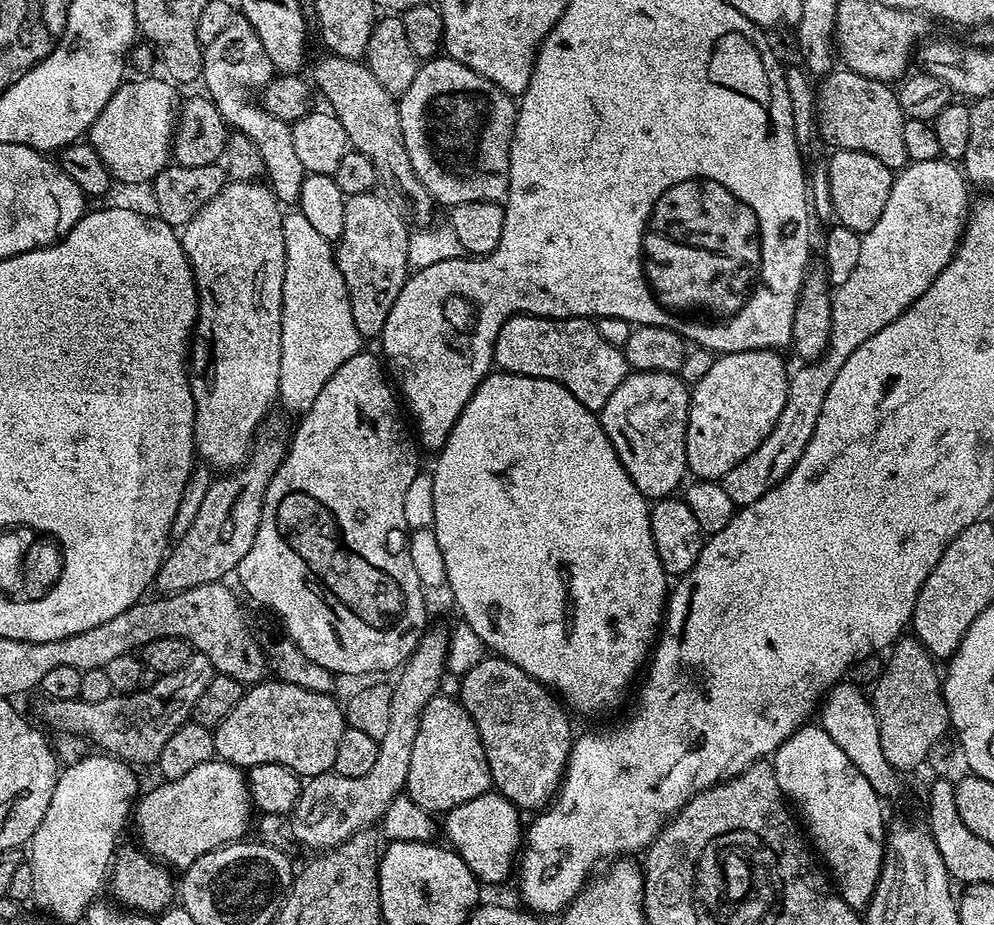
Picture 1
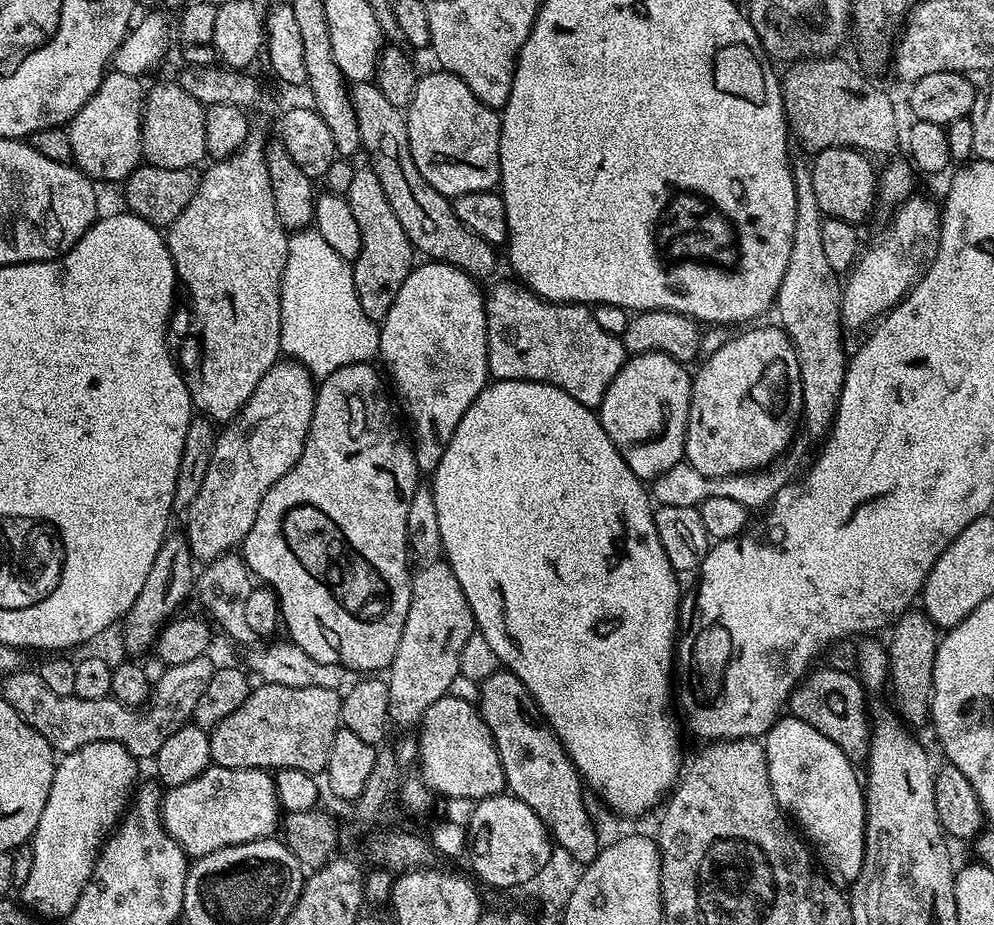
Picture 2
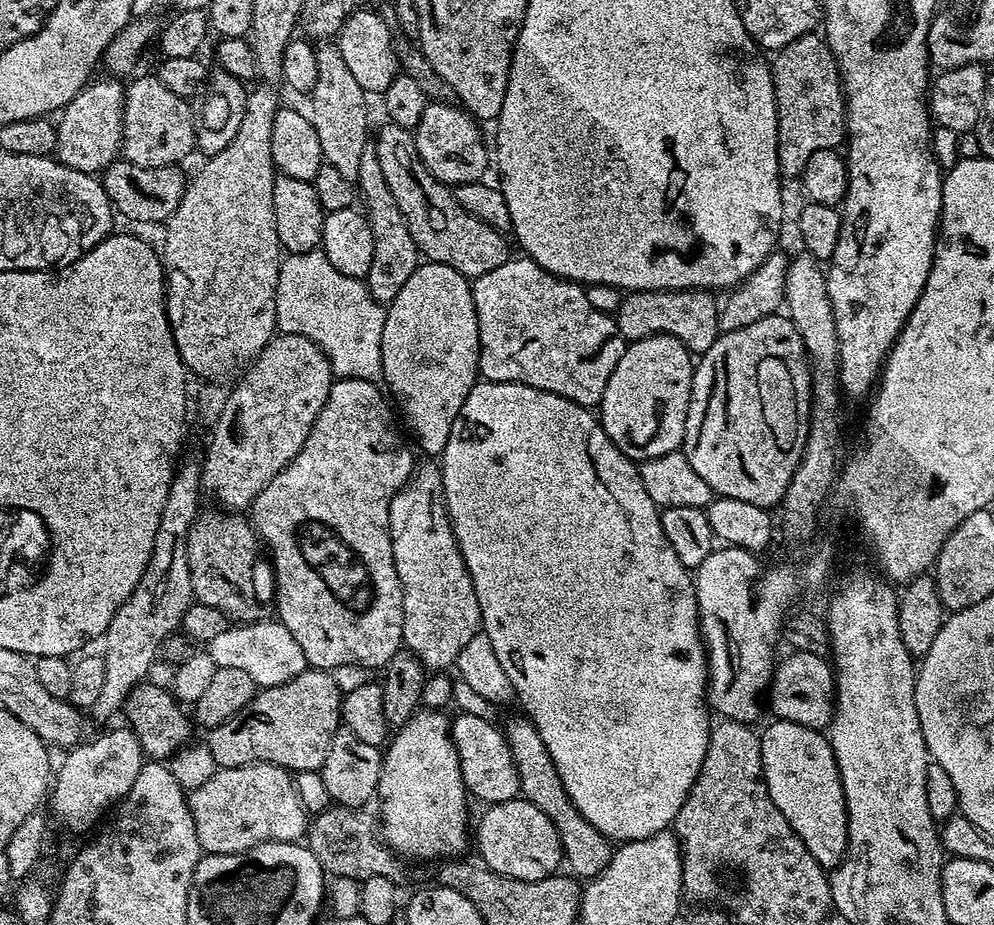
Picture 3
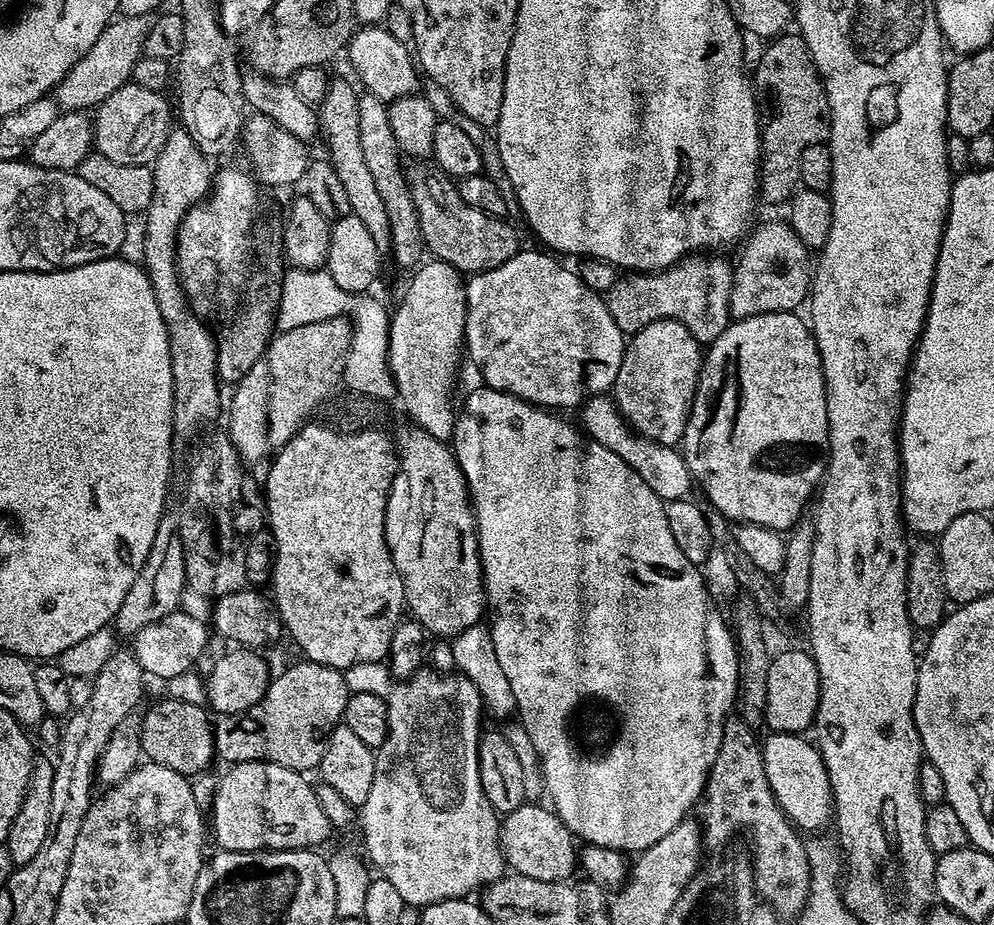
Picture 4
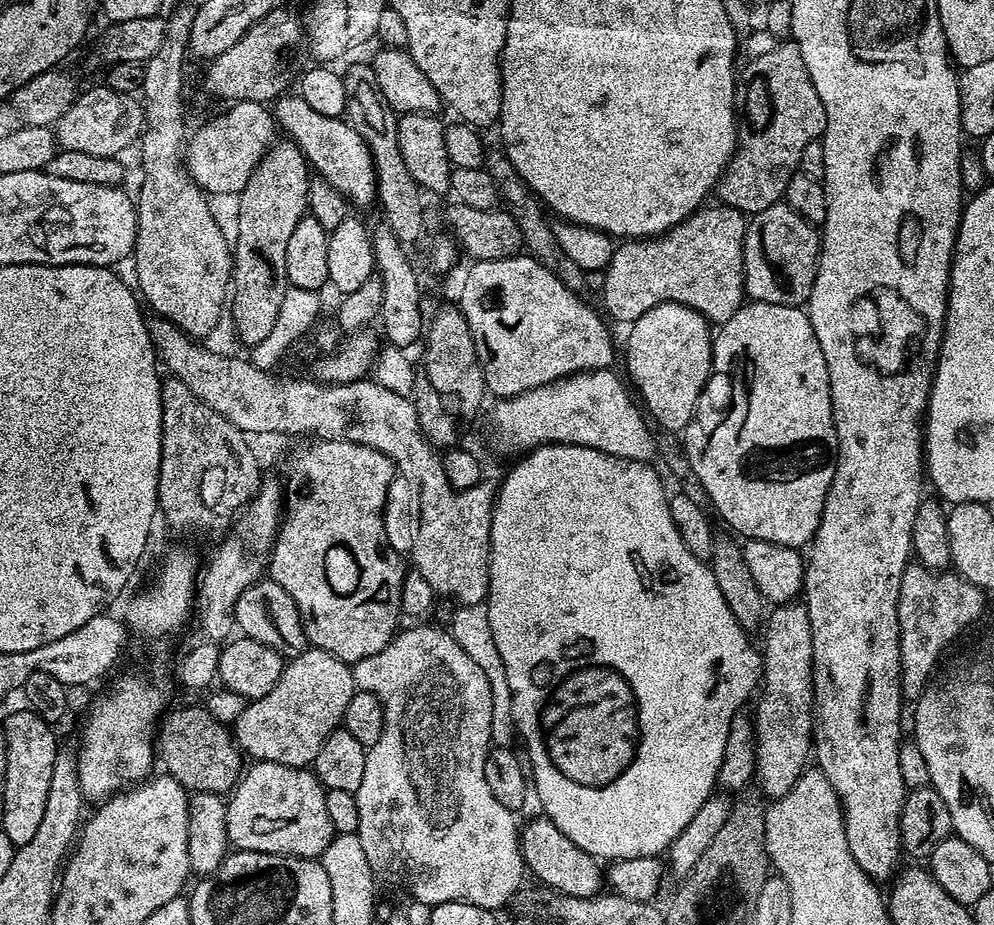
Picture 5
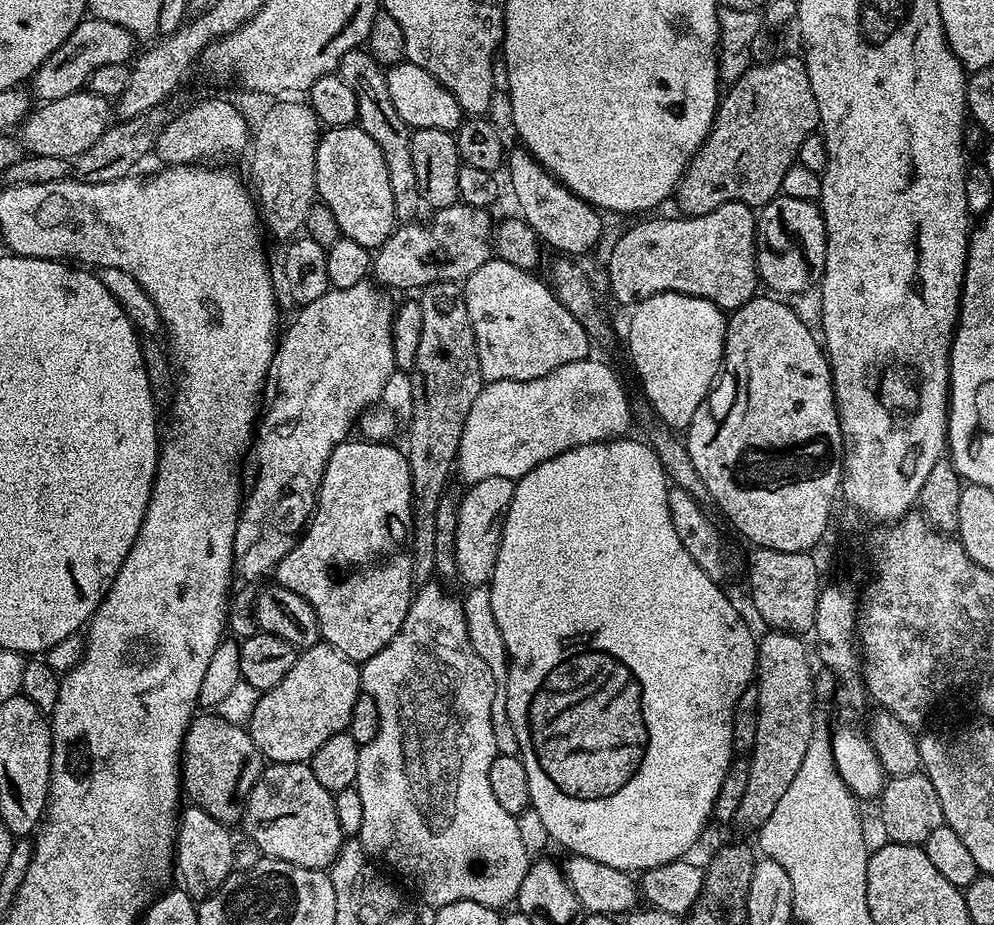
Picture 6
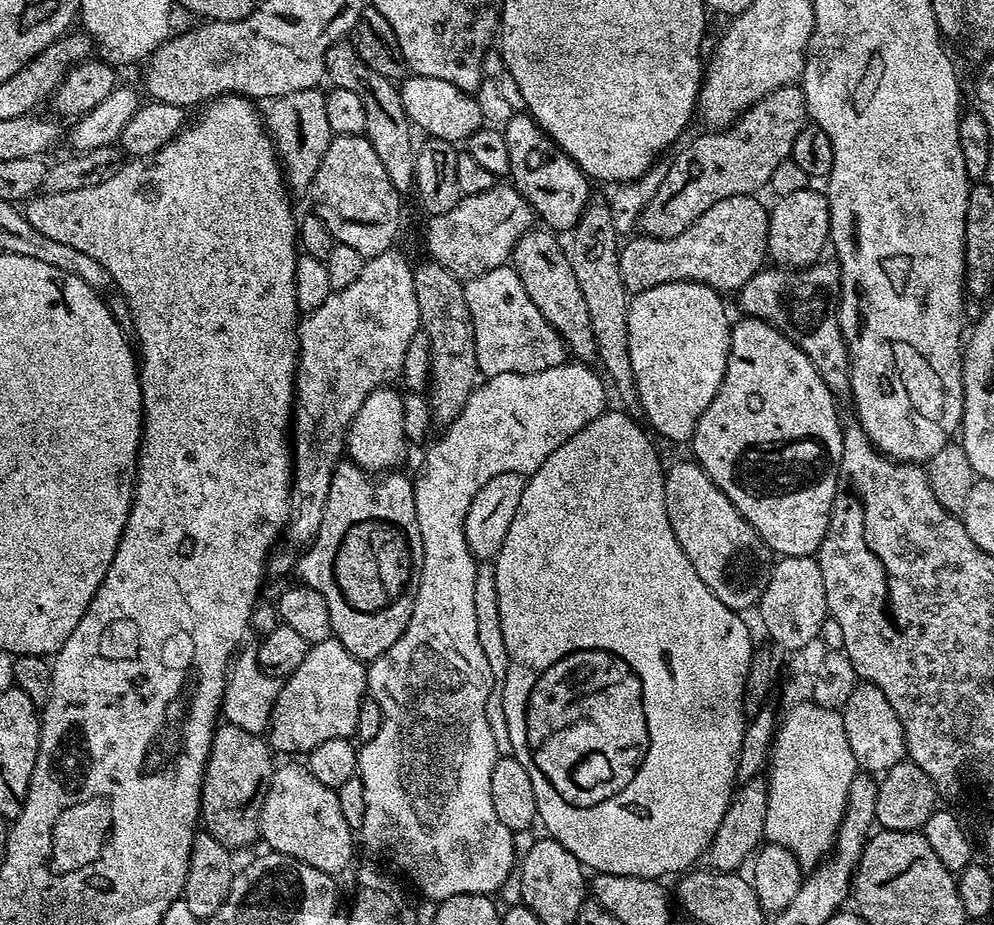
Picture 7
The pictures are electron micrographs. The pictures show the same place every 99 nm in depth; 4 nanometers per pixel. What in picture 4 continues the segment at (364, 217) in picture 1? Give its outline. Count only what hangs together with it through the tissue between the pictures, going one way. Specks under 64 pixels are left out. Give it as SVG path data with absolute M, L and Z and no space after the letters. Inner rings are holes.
M367 94L361 95L359 99L358 138L362 141L362 155L366 157L366 166L374 177L374 186L378 186L378 194L386 206L386 215L390 218L390 256L396 259L398 267L412 270L421 263L420 255L425 255L426 249L422 230L418 226L418 210L414 210L414 202L410 198L406 168L403 163L400 165L402 153L398 142L394 142L394 134L390 134L388 104Z

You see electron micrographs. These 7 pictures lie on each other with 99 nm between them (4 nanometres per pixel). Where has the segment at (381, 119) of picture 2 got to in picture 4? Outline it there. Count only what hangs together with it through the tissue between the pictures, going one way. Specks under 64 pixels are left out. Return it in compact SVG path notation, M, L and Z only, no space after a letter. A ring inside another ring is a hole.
M409 163L406 168L406 179L410 198L414 202L414 210L418 210L418 226L422 230L424 247L429 253L432 252L431 255L435 259L454 266L457 273L475 274L494 270L494 266L502 266L502 262L506 262L510 257L521 251L522 244L516 237L515 230L507 224L509 222L507 219L491 216L482 210L474 210L474 206L466 206L466 202L462 202L462 198L458 194L456 184L443 174L432 176L433 169L431 167L428 169L424 164L427 163Z

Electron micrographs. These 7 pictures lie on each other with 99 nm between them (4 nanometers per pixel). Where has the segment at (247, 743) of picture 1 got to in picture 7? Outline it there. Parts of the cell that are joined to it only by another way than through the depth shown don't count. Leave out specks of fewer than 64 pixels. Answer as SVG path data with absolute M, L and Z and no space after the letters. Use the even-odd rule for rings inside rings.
M335 638L311 645L302 658L302 666L281 683L280 693L272 707L266 739L273 753L301 752L307 754L314 746L329 738L347 740L355 737L358 710L368 691L365 661L358 659Z

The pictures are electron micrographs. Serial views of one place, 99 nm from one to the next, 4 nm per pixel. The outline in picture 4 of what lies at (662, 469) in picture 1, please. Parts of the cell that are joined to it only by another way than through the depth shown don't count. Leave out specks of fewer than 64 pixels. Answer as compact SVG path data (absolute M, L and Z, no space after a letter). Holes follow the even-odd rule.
M652 320L650 326L627 341L614 385L617 408L641 436L659 444L679 445L684 439L688 415L692 413L701 363L702 346L682 322Z

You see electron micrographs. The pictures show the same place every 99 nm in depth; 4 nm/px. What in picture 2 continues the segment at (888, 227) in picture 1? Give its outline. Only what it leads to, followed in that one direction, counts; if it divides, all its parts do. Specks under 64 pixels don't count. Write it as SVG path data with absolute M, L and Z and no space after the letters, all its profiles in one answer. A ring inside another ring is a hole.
M916 194L900 210L892 229L885 236L878 237L869 248L867 245L861 251L843 281L840 294L840 322L845 329L852 330L862 327L863 324L871 325L879 321L911 292L912 285L921 275L920 243L923 242L924 236L937 235L942 208L937 201L935 204L934 201ZM777 458L766 468L757 468L755 472L742 472L735 476L707 476L687 462L674 465L666 474L662 474L658 479L651 481L650 492L657 505L666 506L699 506L706 502L706 498L717 496L718 498L734 498L734 502L742 502L749 510L767 509L772 500L795 476L796 464L789 458Z

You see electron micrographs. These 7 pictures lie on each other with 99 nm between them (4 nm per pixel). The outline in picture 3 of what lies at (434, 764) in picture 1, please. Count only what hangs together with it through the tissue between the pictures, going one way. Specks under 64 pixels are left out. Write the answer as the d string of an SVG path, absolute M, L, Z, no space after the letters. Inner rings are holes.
M464 710L459 713L457 720L451 721L452 740L456 743L458 758L462 766L462 778L464 784L468 787L469 797L481 800L481 805L501 804L510 802L520 796L520 779L518 778L518 766L514 766L514 754L511 746L508 745L508 739L504 737L503 731L496 728L484 716L475 716L472 710Z

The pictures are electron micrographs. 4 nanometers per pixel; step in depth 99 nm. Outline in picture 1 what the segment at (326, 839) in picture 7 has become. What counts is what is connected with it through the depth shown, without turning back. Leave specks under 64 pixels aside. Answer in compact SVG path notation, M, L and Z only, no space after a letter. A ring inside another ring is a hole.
M213 758L183 778L164 780L157 788L144 792L135 801L134 822L140 835L139 847L169 869L186 870L202 854L243 841L244 831L249 831L254 820L252 812L254 805L245 773L230 762Z

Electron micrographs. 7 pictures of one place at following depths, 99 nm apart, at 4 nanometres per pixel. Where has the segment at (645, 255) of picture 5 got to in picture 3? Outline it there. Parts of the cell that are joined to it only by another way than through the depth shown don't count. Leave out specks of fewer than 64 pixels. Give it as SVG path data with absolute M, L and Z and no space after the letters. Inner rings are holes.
M685 290L682 292L630 292L621 299L620 311L615 313L614 319L618 330L624 335L625 341L631 342L650 338L651 336L673 336L681 340L693 354L703 354L714 346L717 336L721 335L718 326L720 308L711 291L708 290Z

